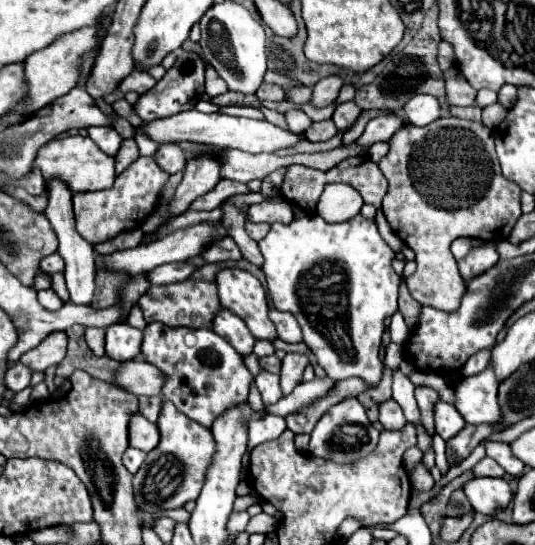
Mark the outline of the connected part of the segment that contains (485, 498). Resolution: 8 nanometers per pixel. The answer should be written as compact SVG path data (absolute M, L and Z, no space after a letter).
M471 478L463 486L463 492L475 512L489 516L503 510L513 496L509 484L503 478Z

